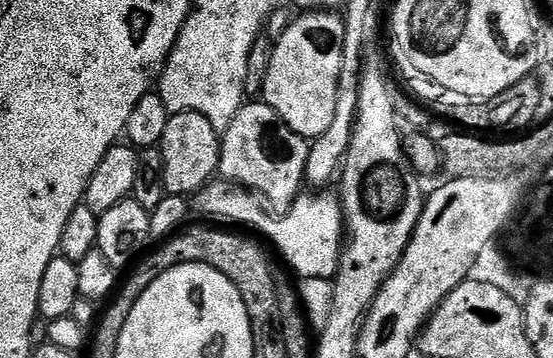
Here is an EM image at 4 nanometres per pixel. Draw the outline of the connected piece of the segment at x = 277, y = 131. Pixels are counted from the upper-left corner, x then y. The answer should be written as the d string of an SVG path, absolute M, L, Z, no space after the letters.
M251 100L239 109L233 124L222 131L219 174L228 182L236 182L260 195L267 194L268 203L287 208L299 197L304 185L308 145L308 139L286 126L273 107L262 100Z

